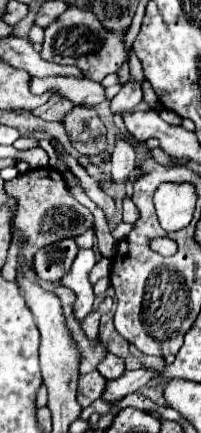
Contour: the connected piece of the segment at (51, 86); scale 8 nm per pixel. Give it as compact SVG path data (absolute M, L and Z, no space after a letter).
M52 76L52 78L34 78L32 80L32 92L56 92L72 100L74 104L100 104L106 100L104 86L100 82L88 80L88 78L66 78L66 76Z

